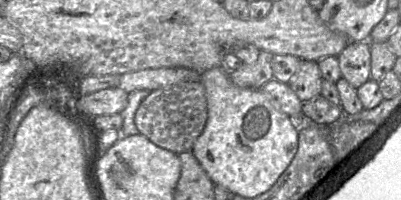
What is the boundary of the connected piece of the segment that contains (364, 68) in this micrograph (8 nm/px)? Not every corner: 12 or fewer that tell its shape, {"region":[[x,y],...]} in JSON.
{"region":[[349,42],[337,56],[355,89],[371,79],[370,42]]}

